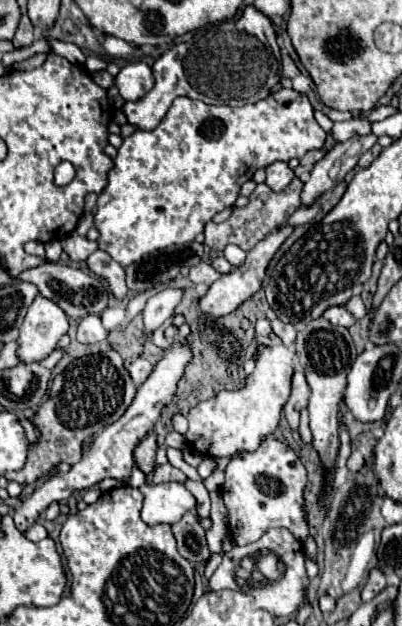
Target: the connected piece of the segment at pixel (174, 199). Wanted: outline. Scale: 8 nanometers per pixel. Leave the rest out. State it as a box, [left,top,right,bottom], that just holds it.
[95,89,327,267]

